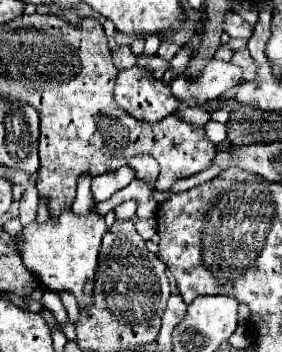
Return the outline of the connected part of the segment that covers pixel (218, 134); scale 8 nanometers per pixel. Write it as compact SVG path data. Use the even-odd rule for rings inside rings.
M208 121L206 123L206 135L212 139L214 145L220 145L226 141L226 125L216 123L216 121Z

